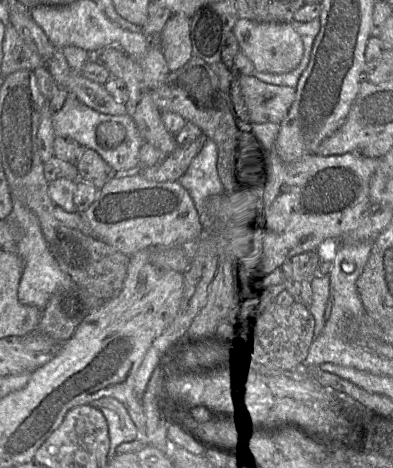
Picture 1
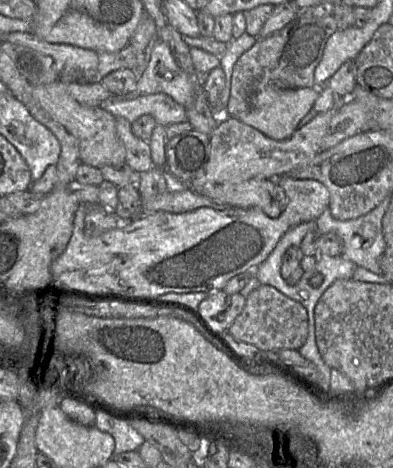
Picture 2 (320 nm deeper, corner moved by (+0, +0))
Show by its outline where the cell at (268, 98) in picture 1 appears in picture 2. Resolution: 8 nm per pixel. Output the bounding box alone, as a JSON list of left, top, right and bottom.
[240,86,318,140]

